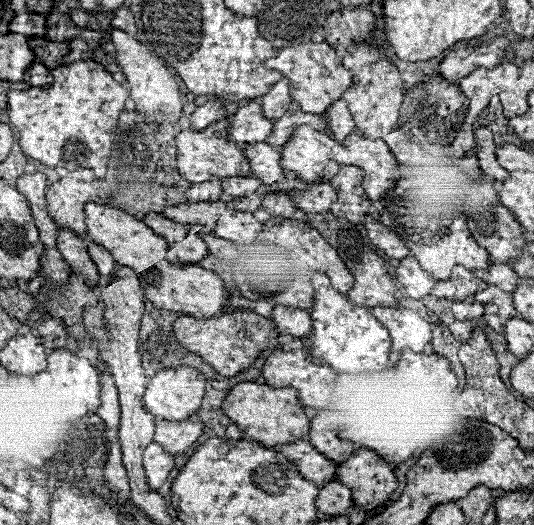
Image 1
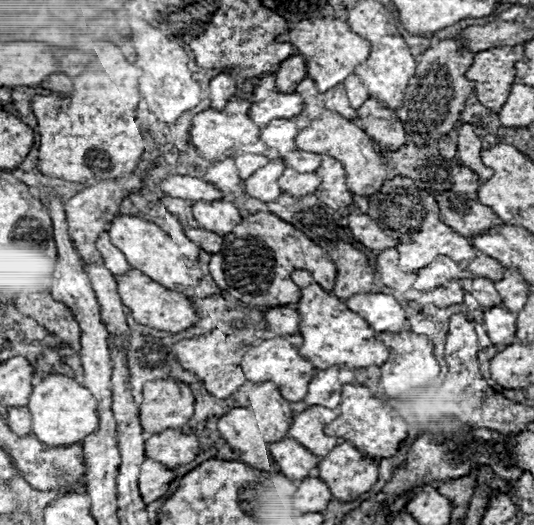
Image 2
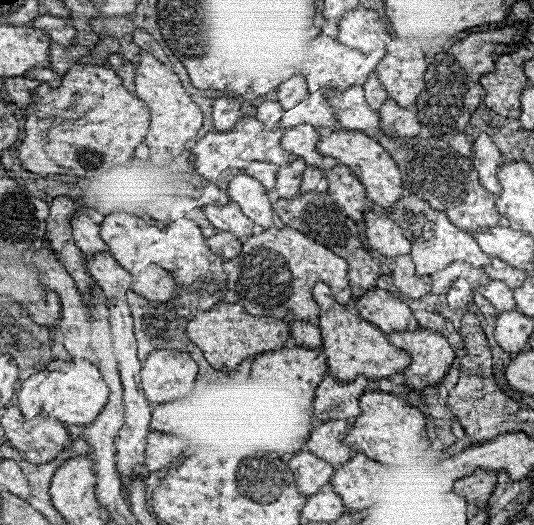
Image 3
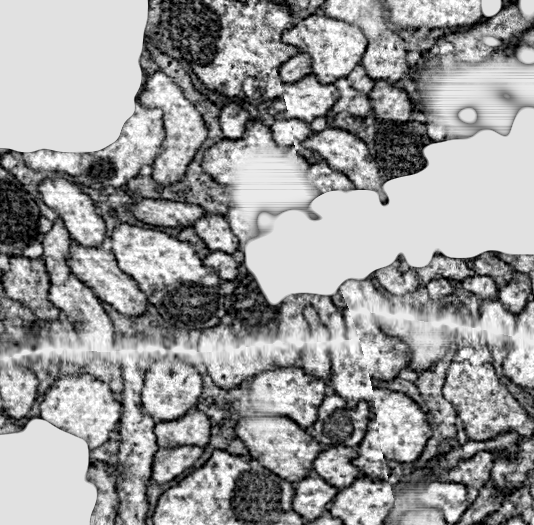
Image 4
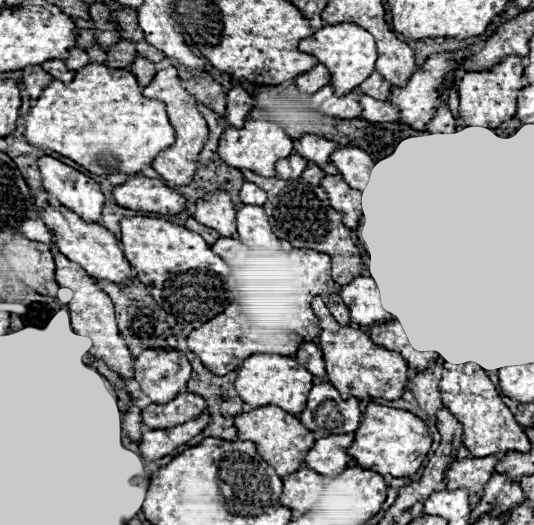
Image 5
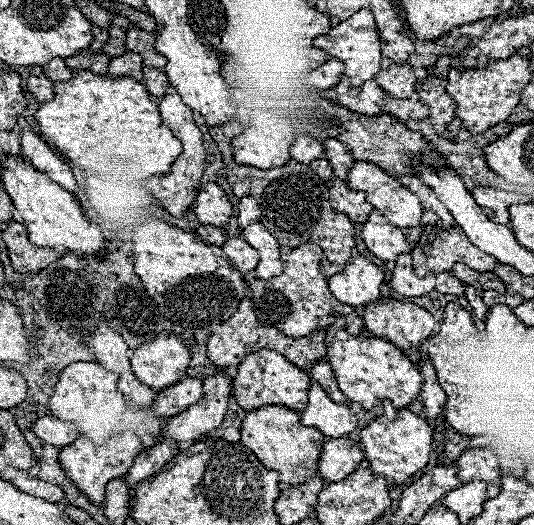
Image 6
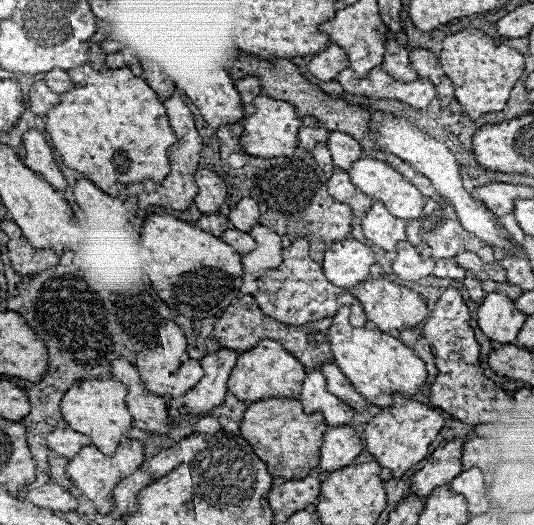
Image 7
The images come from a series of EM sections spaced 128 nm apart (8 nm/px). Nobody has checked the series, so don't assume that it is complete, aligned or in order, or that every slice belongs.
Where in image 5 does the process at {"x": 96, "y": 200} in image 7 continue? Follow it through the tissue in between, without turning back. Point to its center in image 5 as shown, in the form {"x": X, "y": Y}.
{"x": 144, "y": 194}

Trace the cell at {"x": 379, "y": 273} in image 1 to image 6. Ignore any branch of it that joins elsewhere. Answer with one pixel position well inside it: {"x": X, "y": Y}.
{"x": 295, "y": 204}

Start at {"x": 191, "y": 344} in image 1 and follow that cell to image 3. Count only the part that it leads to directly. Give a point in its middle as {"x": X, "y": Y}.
{"x": 228, "y": 335}

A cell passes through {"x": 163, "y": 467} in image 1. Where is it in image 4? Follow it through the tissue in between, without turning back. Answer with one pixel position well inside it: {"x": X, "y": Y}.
{"x": 168, "y": 464}

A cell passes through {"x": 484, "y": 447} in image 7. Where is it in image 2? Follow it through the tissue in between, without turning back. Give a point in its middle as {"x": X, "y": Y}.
{"x": 461, "y": 491}

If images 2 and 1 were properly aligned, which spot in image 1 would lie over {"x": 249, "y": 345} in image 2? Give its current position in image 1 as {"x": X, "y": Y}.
{"x": 269, "y": 352}

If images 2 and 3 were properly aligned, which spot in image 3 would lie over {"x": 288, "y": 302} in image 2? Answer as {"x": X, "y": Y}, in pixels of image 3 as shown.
{"x": 301, "y": 309}

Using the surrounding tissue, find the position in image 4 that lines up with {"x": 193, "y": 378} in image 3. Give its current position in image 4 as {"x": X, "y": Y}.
{"x": 196, "y": 399}

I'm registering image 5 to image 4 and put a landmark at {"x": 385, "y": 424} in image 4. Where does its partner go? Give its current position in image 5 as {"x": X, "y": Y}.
{"x": 381, "y": 437}

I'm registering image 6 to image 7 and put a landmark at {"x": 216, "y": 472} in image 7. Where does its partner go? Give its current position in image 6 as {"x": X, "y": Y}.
{"x": 218, "y": 483}

